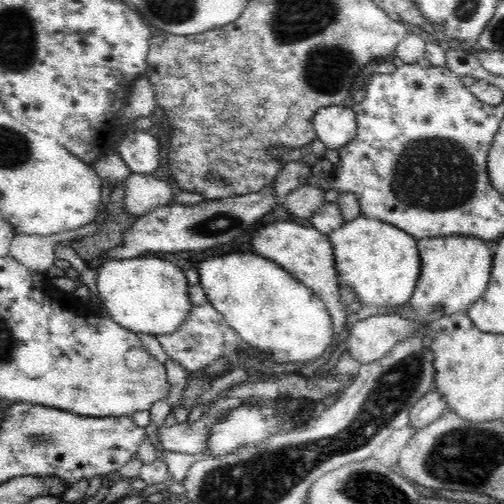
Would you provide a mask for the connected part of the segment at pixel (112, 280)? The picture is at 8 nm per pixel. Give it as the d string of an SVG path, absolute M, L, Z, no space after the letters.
M150 256L104 261L97 270L97 289L110 318L129 332L152 336L178 332L192 304L185 272L168 260Z

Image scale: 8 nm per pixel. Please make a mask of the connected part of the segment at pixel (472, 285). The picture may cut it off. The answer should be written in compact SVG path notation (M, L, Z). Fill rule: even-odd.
M454 234L420 239L417 247L421 258L420 274L410 302L404 306L412 306L421 318L437 306L442 306L444 317L466 313L488 288L493 263L493 249L489 243L473 236Z

